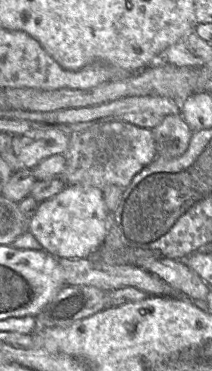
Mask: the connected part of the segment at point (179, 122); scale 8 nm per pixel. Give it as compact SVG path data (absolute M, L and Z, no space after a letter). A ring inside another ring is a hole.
M181 114L168 115L151 129L153 132L157 156L175 158L188 149L193 131Z

